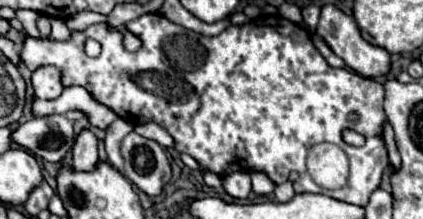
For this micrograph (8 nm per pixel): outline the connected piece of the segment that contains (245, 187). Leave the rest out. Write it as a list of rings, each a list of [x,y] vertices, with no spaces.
[[[237,172],[237,174],[229,174],[223,178],[223,188],[229,196],[233,198],[241,198],[245,200],[251,192],[251,178],[247,172]]]

